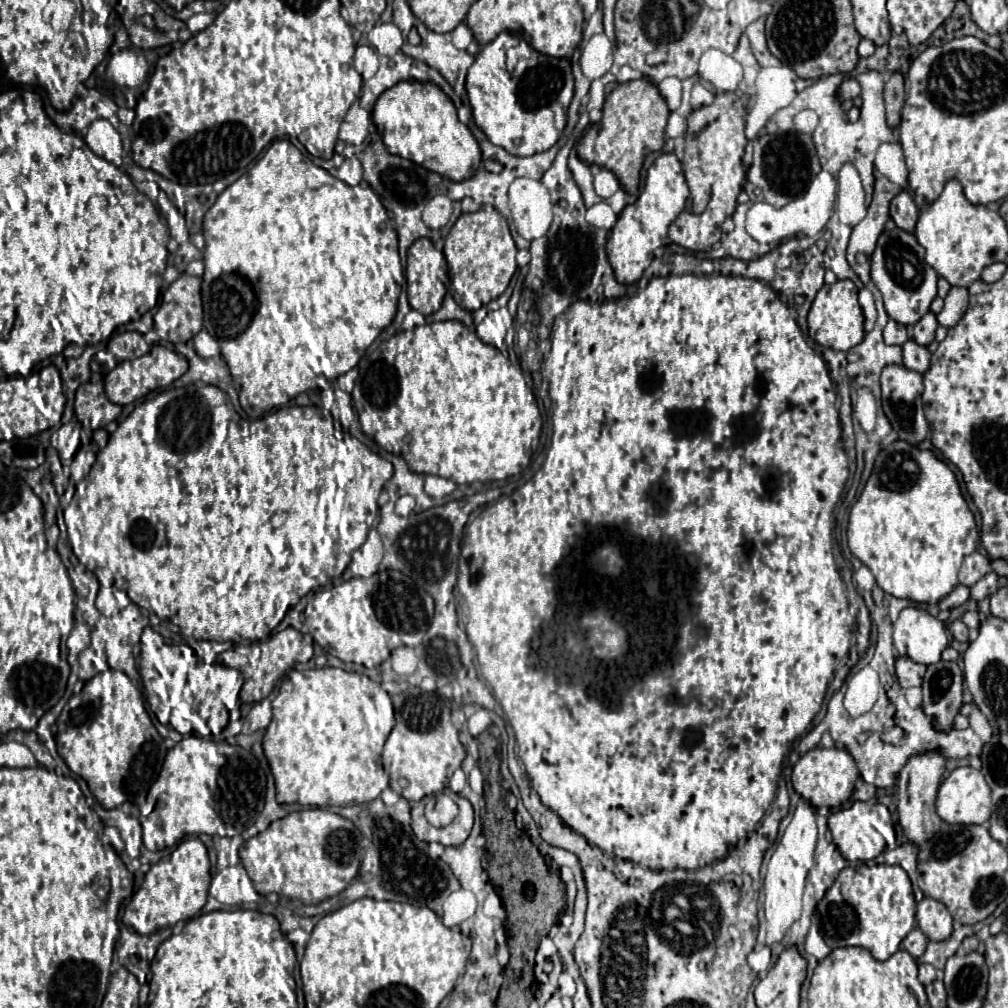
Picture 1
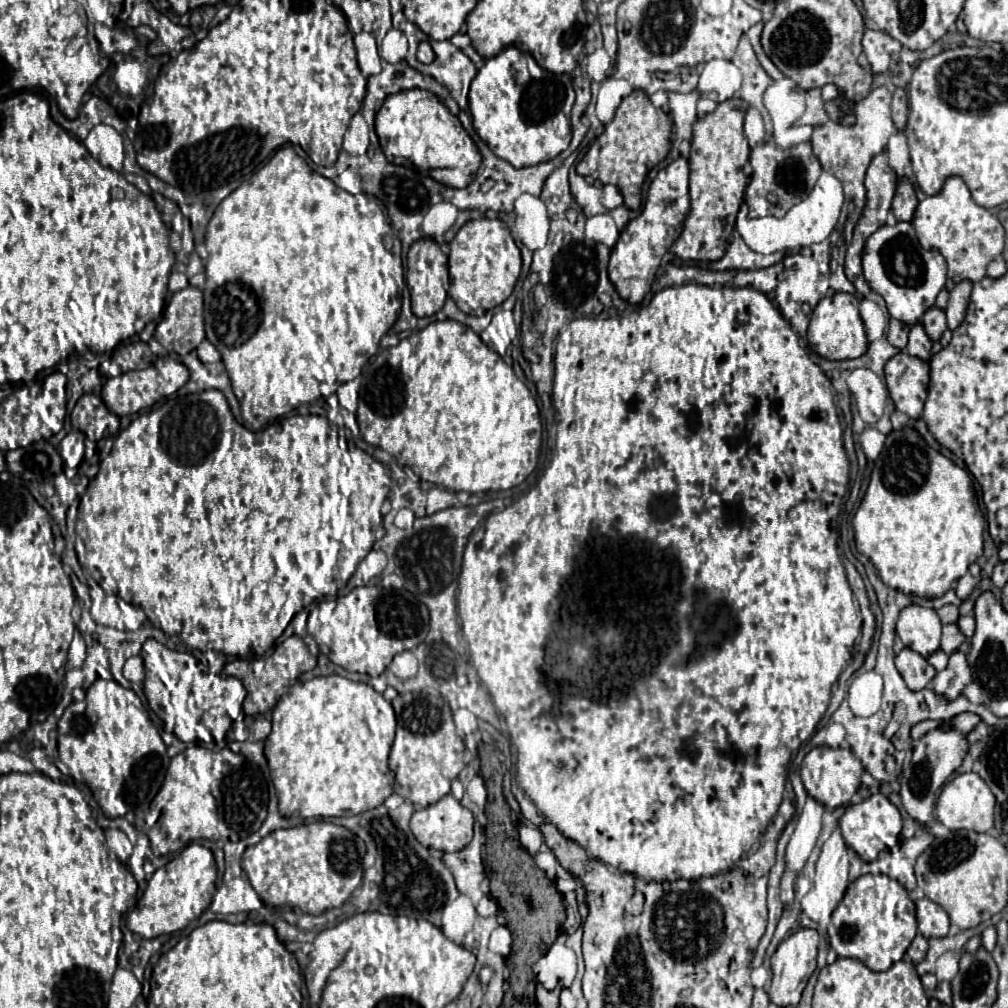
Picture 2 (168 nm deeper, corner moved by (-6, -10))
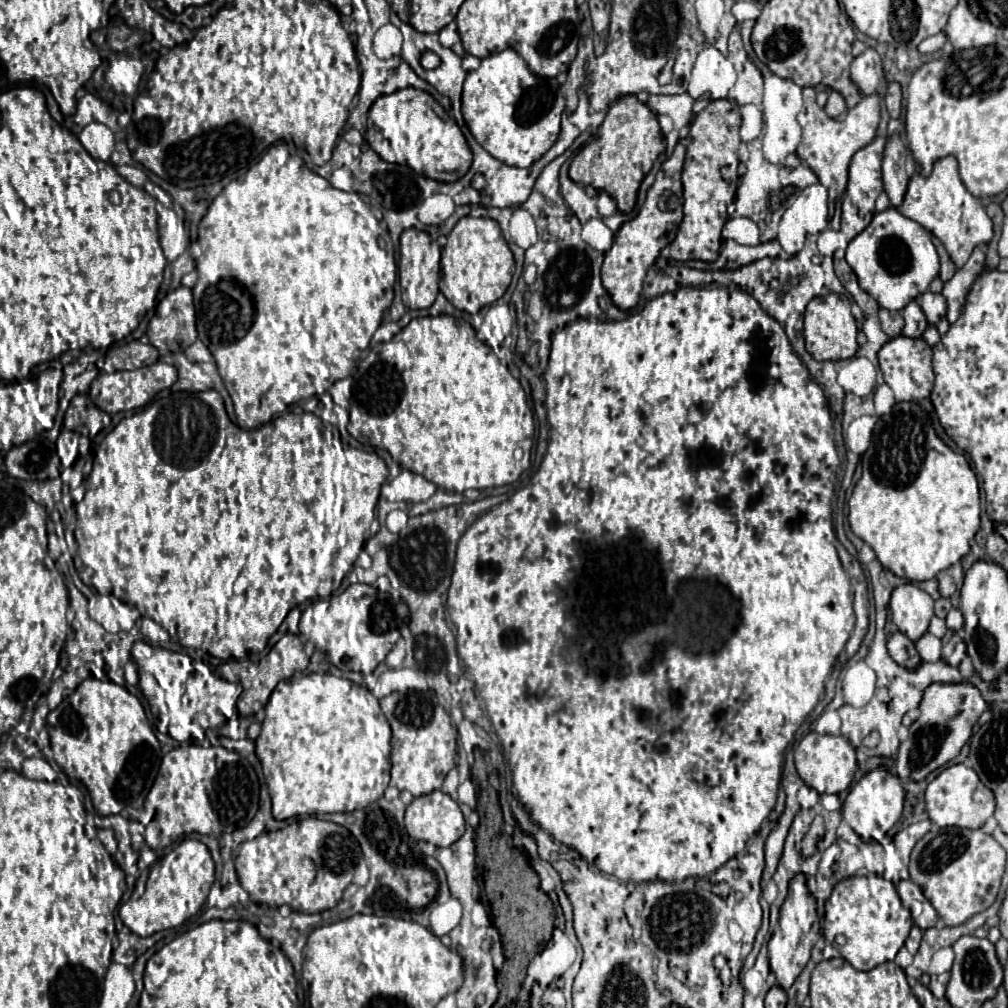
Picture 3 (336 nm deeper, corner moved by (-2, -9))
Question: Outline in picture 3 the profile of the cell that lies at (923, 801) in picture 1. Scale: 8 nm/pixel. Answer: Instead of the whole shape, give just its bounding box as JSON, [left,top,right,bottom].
[896,684,986,782]

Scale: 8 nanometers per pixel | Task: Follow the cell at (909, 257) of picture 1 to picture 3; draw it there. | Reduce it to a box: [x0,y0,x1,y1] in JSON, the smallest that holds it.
[846,208,940,312]

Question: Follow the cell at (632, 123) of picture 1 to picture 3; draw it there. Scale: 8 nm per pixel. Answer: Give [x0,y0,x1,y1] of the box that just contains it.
[570,94,666,214]

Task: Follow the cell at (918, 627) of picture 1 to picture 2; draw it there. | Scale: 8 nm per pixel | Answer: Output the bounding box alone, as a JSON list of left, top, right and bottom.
[896,605,942,657]

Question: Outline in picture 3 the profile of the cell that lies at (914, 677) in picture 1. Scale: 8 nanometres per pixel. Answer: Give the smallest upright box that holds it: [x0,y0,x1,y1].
[888,632,922,670]

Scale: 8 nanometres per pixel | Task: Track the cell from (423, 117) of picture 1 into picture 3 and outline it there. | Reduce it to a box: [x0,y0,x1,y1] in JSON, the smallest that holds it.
[366,88,472,182]

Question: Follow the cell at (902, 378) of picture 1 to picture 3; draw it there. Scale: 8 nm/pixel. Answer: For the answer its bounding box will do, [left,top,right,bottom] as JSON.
[878,336,934,402]

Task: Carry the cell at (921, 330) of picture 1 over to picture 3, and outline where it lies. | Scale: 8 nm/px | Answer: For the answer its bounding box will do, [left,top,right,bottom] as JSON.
[916,292,946,326]

